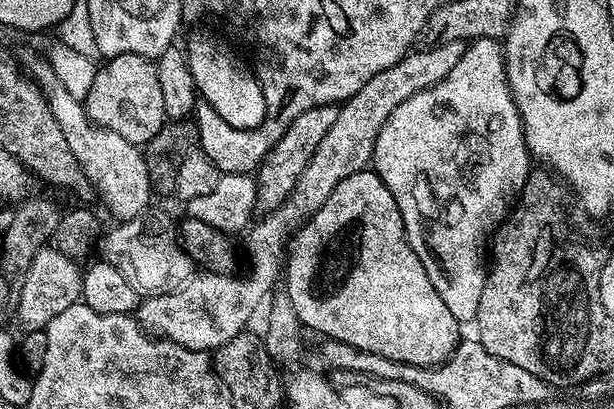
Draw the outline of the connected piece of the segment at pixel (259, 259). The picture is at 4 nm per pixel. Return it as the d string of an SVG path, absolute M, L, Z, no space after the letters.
M453 42L421 48L422 50L415 49L405 54L396 64L392 64L392 68L384 68L384 72L372 76L372 80L368 80L368 84L364 84L364 88L360 88L356 96L338 106L338 115L332 128L328 128L324 140L320 140L316 152L312 152L308 168L300 172L300 180L296 180L286 202L262 216L266 218L259 217L249 227L245 237L247 236L246 254L250 257L250 271L246 278L238 278L237 273L216 275L198 272L180 290L142 298L136 311L142 329L159 340L175 342L189 350L207 352L217 350L228 340L232 340L232 336L243 333L249 327L246 325L257 312L258 305L262 301L265 303L268 295L275 289L274 281L277 278L279 281L280 267L284 262L284 247L292 233L314 211L322 207L328 196L332 196L332 188L336 188L340 180L348 180L348 176L367 169L373 163L376 136L380 136L380 128L384 128L388 116L392 116L394 109L404 104L404 100L408 100L408 96L412 96L417 90L432 88L440 80L444 80L444 76L448 76L448 72L456 68L466 47L465 42Z

